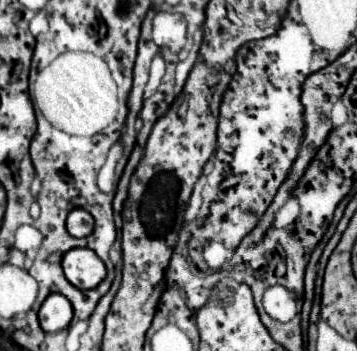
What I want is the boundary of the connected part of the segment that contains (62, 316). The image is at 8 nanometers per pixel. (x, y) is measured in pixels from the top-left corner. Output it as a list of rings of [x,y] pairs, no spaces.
[[[49,294],[47,300],[41,304],[39,322],[45,332],[59,332],[69,326],[73,318],[71,302],[61,294]]]

